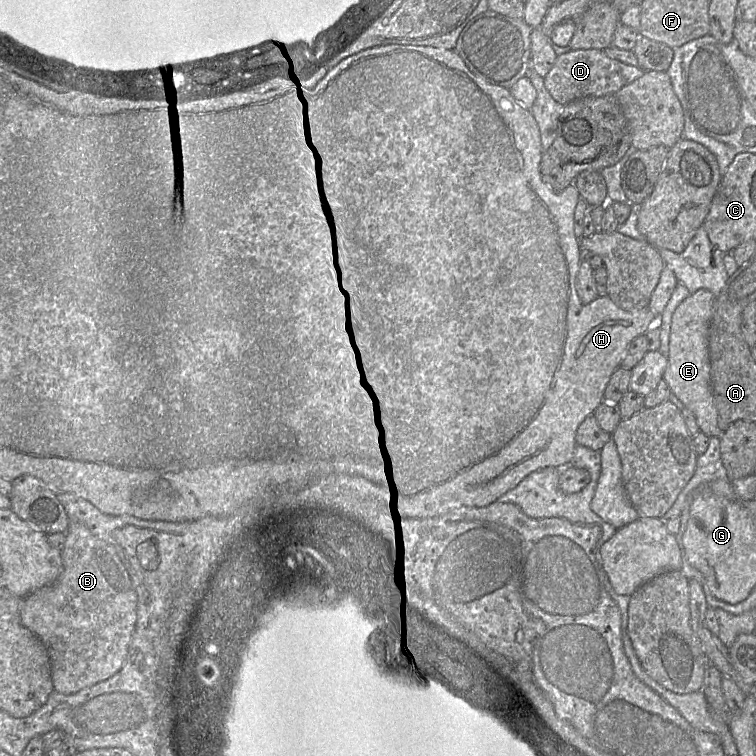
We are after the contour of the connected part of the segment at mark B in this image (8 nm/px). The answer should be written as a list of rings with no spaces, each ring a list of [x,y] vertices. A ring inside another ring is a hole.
[[[70,523],[61,557],[63,571],[53,583],[24,597],[19,620],[47,648],[54,690],[70,695],[110,678],[122,668],[136,625],[138,598],[115,547],[92,534],[84,524]]]

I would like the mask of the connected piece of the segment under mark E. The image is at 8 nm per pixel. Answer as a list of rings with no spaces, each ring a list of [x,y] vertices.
[[[699,289],[688,296],[672,317],[668,364],[663,379],[678,399],[692,411],[701,432],[709,437],[721,437],[718,411],[711,388],[710,357],[708,349],[709,328],[716,296],[708,289]]]

